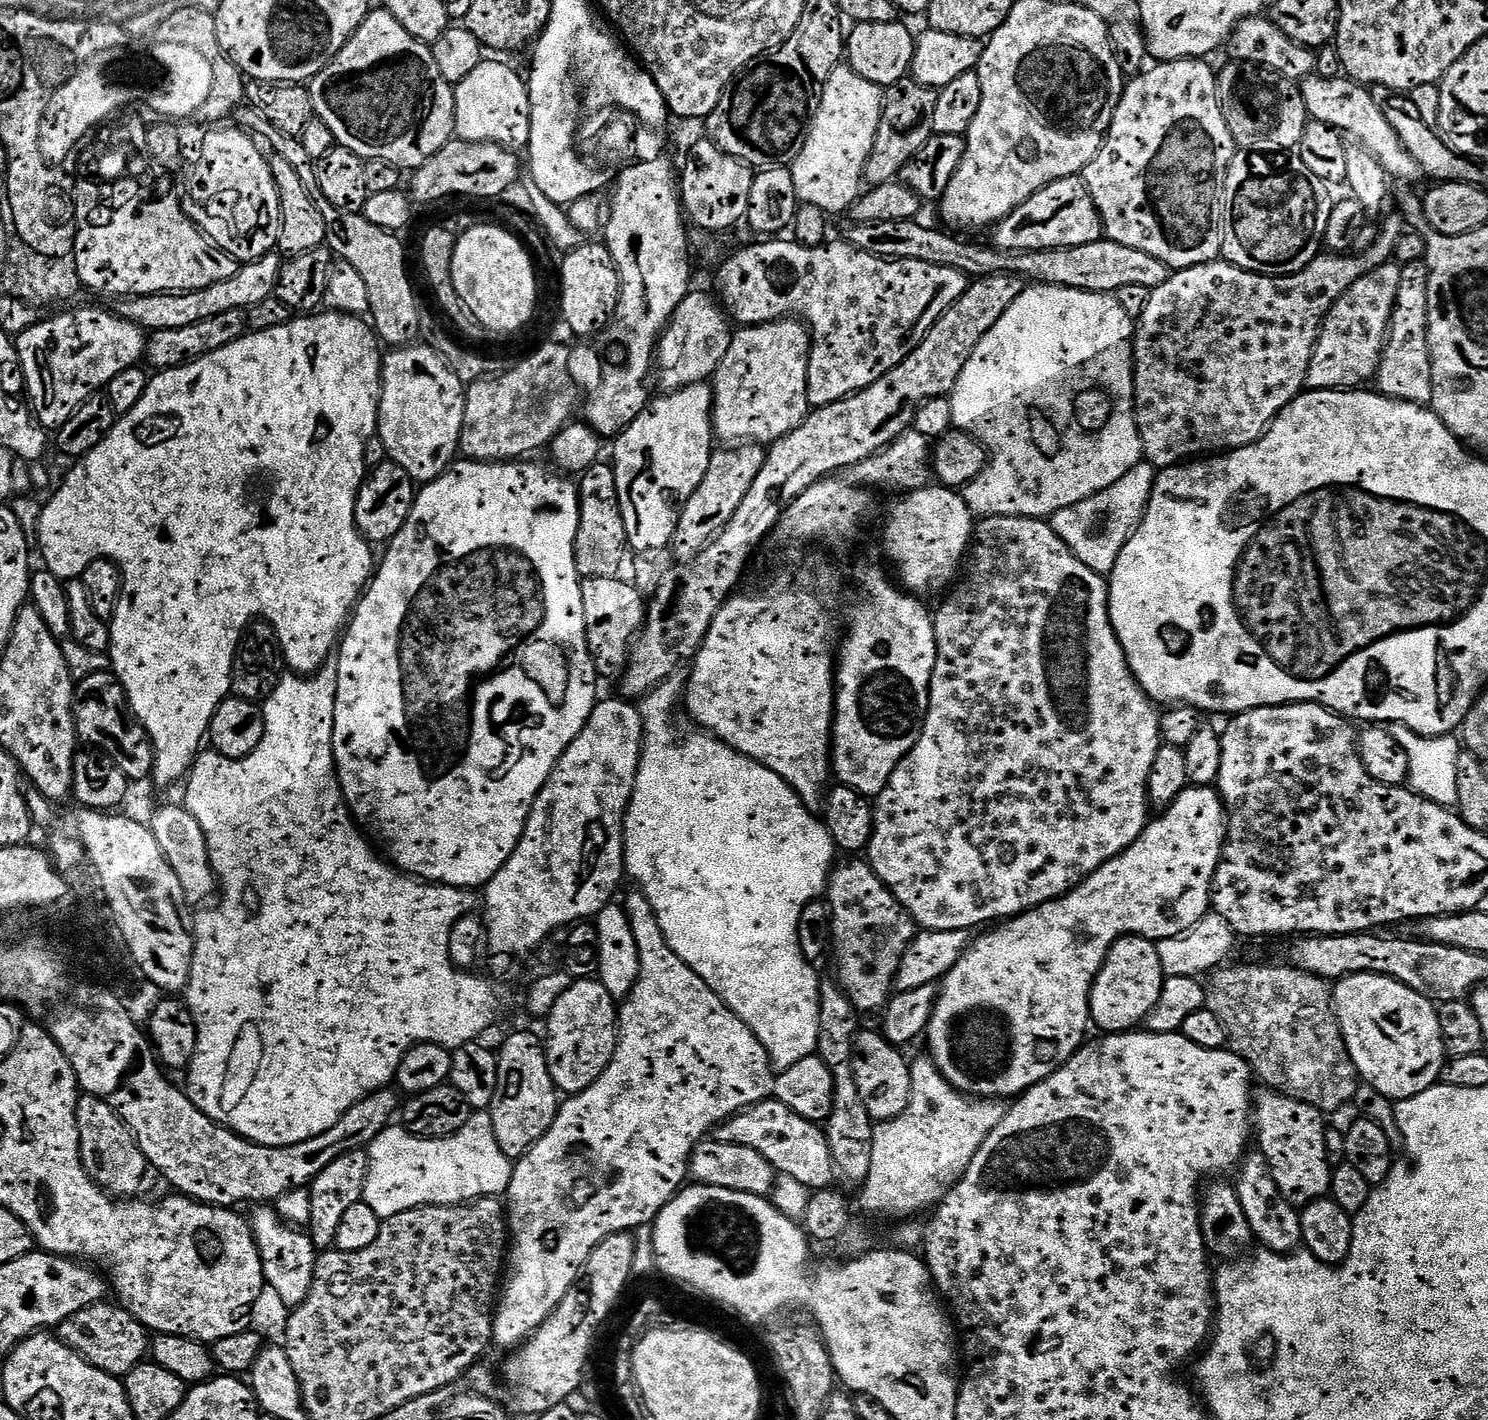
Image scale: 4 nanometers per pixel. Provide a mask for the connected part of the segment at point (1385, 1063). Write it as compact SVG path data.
M1373 972L1346 976L1335 981L1334 1011L1344 1035L1346 1050L1361 1081L1367 1087L1369 1084L1378 1095L1385 1096L1389 1102L1414 1098L1414 1094L1422 1094L1422 1090L1434 1086L1440 1080L1440 1072L1446 1063L1440 1013L1433 1001L1410 990L1410 986Z

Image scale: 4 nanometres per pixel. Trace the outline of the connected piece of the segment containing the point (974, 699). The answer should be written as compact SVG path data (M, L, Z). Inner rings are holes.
M985 516L975 525L972 542L966 553L966 563L962 568L962 575L955 581L952 593L944 600L940 609L935 609L934 623L936 626L936 665L930 678L928 689L928 711L924 713L924 726L920 729L920 737L916 739L916 745L900 759L898 766L890 774L886 786L879 796L875 797L872 810L872 837L866 849L866 859L872 865L878 878L898 898L900 905L912 915L913 920L921 929L933 932L934 930L969 930L979 929L981 926L991 925L993 922L1003 921L1036 908L1047 900L1057 900L1059 896L1081 884L1094 870L1098 870L1107 860L1114 858L1119 852L1125 852L1133 842L1144 833L1144 828L1150 823L1150 801L1148 799L1148 779L1150 770L1154 766L1154 758L1162 746L1160 738L1160 712L1136 677L1132 675L1132 668L1128 665L1126 654L1118 642L1118 638L1112 629L1112 623L1108 617L1108 585L1101 573L1090 570L1079 560L1075 554L1058 538L1058 534L1052 529L1051 523L1040 518L1030 516Z

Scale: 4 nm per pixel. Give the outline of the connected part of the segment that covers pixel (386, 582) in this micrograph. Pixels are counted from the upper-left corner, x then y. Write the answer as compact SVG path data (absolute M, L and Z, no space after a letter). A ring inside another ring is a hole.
M460 458L460 459L457 459L457 460L456 460L456 461L455 461L455 463L453 463L453 464L452 464L452 465L451 465L451 466L450 466L450 467L449 467L449 468L448 468L448 469L447 469L447 470L446 470L446 471L445 471L445 472L443 472L443 474L441 474L441 475L440 475L440 476L439 476L439 477L438 477L438 478L437 478L437 480L429 480L429 481L427 481L427 483L425 483L425 484L424 484L424 485L423 485L423 487L421 487L421 488L420 488L420 489L419 489L419 491L417 491L417 493L416 493L416 498L415 498L415 500L413 500L413 501L412 501L412 512L411 512L411 514L410 514L410 515L408 515L408 517L407 517L407 518L406 518L406 522L405 522L405 523L404 523L404 525L403 525L403 526L402 526L402 530L398 530L398 534L397 534L397 535L396 535L396 536L395 536L395 537L394 537L394 538L393 538L393 540L389 540L389 541L387 541L387 544L386 544L386 548L389 548L389 552L388 552L388 553L386 553L386 554L385 554L385 556L384 556L384 561L382 561L382 562L381 562L381 564L380 564L380 561L379 561L379 564L378 564L378 567L377 567L377 568L376 568L376 569L375 569L375 572L374 572L374 575L373 575L373 577L372 577L372 579L371 579L371 581L370 581L370 583L369 583L369 585L368 585L368 587L367 587L367 589L366 589L366 591L365 591L365 592L364 592L364 593L363 593L363 595L361 595L361 597L360 597L360 602L359 602L359 604L357 604L357 605L356 605L356 607L355 607L355 609L354 609L354 611L353 611L353 613L352 613L352 615L351 615L351 617L350 617L350 623L349 623L349 624L348 624L348 625L347 625L347 628L346 628L346 631L345 631L345 632L344 632L344 633L343 633L343 636L342 636L342 639L341 639L341 640L340 640L340 641L339 641L339 644L338 644L338 656L339 656L339 652L340 652L340 660L339 660L339 659L337 659L337 660L336 660L336 661L335 661L335 666L336 666L336 673L337 673L337 674L338 674L338 682L337 682L337 683L336 683L336 705L335 705L335 706L334 706L334 734L333 734L333 735L332 735L332 749L333 749L333 750L334 750L334 758L335 758L335 759L336 759L336 774L337 774L337 776L339 776L339 778L340 778L340 789L342 789L342 790L343 790L343 792L344 792L344 803L345 803L345 804L347 804L347 806L348 806L348 810L349 810L349 812L351 812L351 813L352 813L352 815L353 815L353 817L355 817L355 819L356 819L356 820L357 820L357 821L359 821L359 823L360 823L360 824L361 824L361 825L364 825L364 826L366 826L366 828L367 828L367 824L368 824L368 828L369 828L369 829L368 829L368 828L367 828L367 831L368 831L368 832L369 832L369 833L372 833L372 832L376 832L376 836L377 836L377 838L378 838L378 839L380 839L380 840L381 840L381 842L382 842L382 843L384 843L384 844L385 844L385 846L386 846L386 847L388 847L388 852L389 852L389 854L390 854L390 855L392 855L392 857L390 857L390 860L391 860L391 863L392 863L392 864L393 864L393 865L395 865L395 867L397 867L397 868L399 868L399 869L400 869L400 871L402 871L402 872L407 872L407 873L408 873L408 875L409 875L409 876L415 876L415 877L417 877L417 878L419 878L419 879L421 879L421 880L427 880L427 881L429 881L429 882L431 882L431 883L434 883L434 884L449 884L449 885L450 885L450 886L454 886L454 887L455 887L455 888L467 888L467 889L469 889L469 890L480 890L480 889L483 889L483 888L484 888L484 887L485 887L485 886L486 886L486 885L487 885L487 884L489 884L489 883L490 883L490 881L492 881L492 879L493 879L493 878L494 878L494 874L498 874L498 870L502 870L502 869L503 869L503 868L504 868L504 864L505 864L505 863L506 863L506 862L507 862L507 861L508 861L508 859L509 859L509 858L510 858L510 857L511 857L511 856L512 856L512 855L513 855L513 854L514 854L514 850L515 850L515 849L516 849L516 847L517 847L517 846L518 846L518 842L519 842L519 841L520 841L520 839L521 839L521 838L522 838L522 834L523 834L523 833L524 833L524 824L525 824L525 823L526 823L526 822L527 822L527 821L528 821L528 816L529 816L529 815L530 815L530 813L532 813L532 803L534 803L534 801L535 801L535 800L536 800L536 796L537 796L537 794L539 794L539 793L540 793L540 792L541 792L541 791L542 791L542 790L543 790L543 788L544 788L544 784L545 784L545 783L546 783L546 782L547 782L547 781L548 781L548 779L549 779L549 778L550 778L550 774L551 774L551 773L552 773L552 772L553 772L553 770L554 770L554 769L555 769L555 768L556 768L556 764L557 764L557 763L558 763L558 762L559 762L559 760L560 760L560 755L561 755L561 754L562 754L562 753L564 753L564 751L566 751L566 750L567 750L567 749L568 749L568 747L569 747L569 746L570 746L570 742L574 742L574 738L578 738L578 734L579 734L579 733L580 733L580 732L581 732L581 731L582 731L582 730L583 730L583 728L584 728L584 727L585 727L585 726L586 726L586 722L587 722L587 721L588 721L588 719L589 719L589 718L590 718L590 714L591 714L591 713L592 713L592 712L593 712L593 710L594 710L594 709L595 709L595 708L596 708L596 705L597 705L597 703L598 703L598 695L597 695L597 696L596 696L596 683L598 683L598 677L597 677L597 674L596 674L596 667L595 667L595 666L594 666L594 665L592 665L592 654L591 654L591 652L589 652L589 650L588 650L588 635L587 635L587 634L586 634L586 618L585 618L585 617L584 617L584 607L583 607L583 606L582 606L582 577L581 577L581 574L580 574L580 572L579 572L579 570L578 570L578 569L577 569L577 568L576 568L576 539L577 539L577 538L578 538L578 522L579 522L579 521L580 521L580 493L579 493L579 491L578 491L578 488L577 488L577 485L576 485L576 484L575 484L575 483L573 483L573 481L572 481L572 484L571 484L571 482L570 482L570 481L568 481L568 480L571 480L571 479L569 479L569 477L568 477L568 476L567 476L567 475L564 475L564 474L561 474L561 473L560 473L560 472L559 472L559 471L556 471L556 470L553 470L553 469L552 469L552 468L551 468L551 467L548 467L548 468L549 468L549 469L548 469L548 468L543 468L543 466L542 466L542 465L540 465L540 464L524 464L524 463L528 463L528 462L489 462L489 461L486 461L486 460L469 460L469 459L467 459L467 458Z

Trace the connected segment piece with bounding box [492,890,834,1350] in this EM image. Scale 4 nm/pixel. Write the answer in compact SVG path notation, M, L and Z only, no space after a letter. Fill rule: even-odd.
M632 890L622 900L622 907L634 930L640 973L632 992L618 1008L618 1039L612 1061L585 1092L569 1095L565 1099L568 1101L557 1107L554 1122L543 1138L515 1161L506 1193L510 1255L502 1295L492 1317L495 1347L515 1350L533 1336L581 1279L590 1254L606 1237L655 1221L657 1214L685 1187L692 1152L716 1125L772 1097L807 1120L827 1121L832 1109L834 1078L820 1055L802 1058L802 1062L783 1069L776 1080L768 1052L750 1026L735 1016L722 997L674 954L644 893Z

